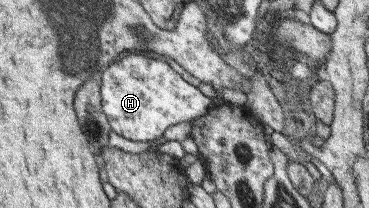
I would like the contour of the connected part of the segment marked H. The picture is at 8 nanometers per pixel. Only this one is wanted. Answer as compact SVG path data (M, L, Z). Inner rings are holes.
M125 53L100 72L100 102L110 131L131 141L159 139L171 125L191 122L205 115L211 103L161 59Z

